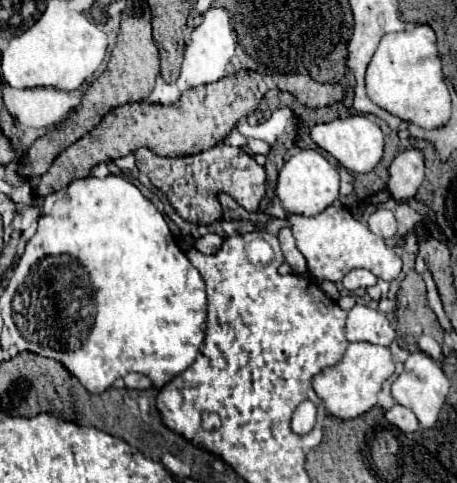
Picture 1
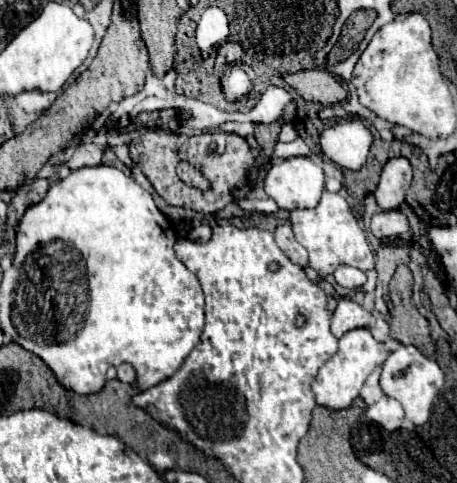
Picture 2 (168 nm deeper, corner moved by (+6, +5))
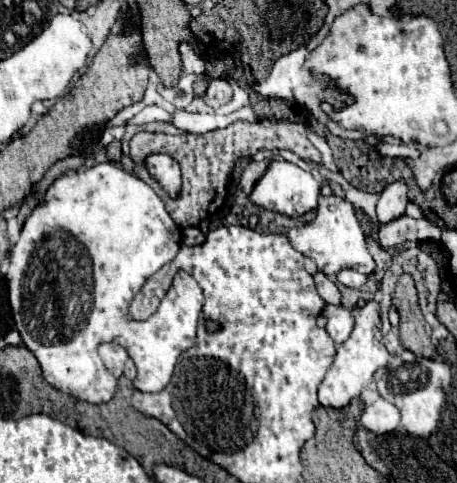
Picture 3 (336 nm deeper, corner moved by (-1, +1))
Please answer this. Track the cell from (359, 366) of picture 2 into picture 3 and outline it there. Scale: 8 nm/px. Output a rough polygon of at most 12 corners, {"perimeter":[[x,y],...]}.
{"perimeter":[[379,302],[353,306],[351,336],[319,384],[321,406],[345,408],[389,352]]}

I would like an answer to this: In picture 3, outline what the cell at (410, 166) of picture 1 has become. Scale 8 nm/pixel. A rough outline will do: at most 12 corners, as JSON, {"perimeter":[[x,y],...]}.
{"perimeter":[[405,182],[389,184],[379,202],[379,224],[405,214]]}

